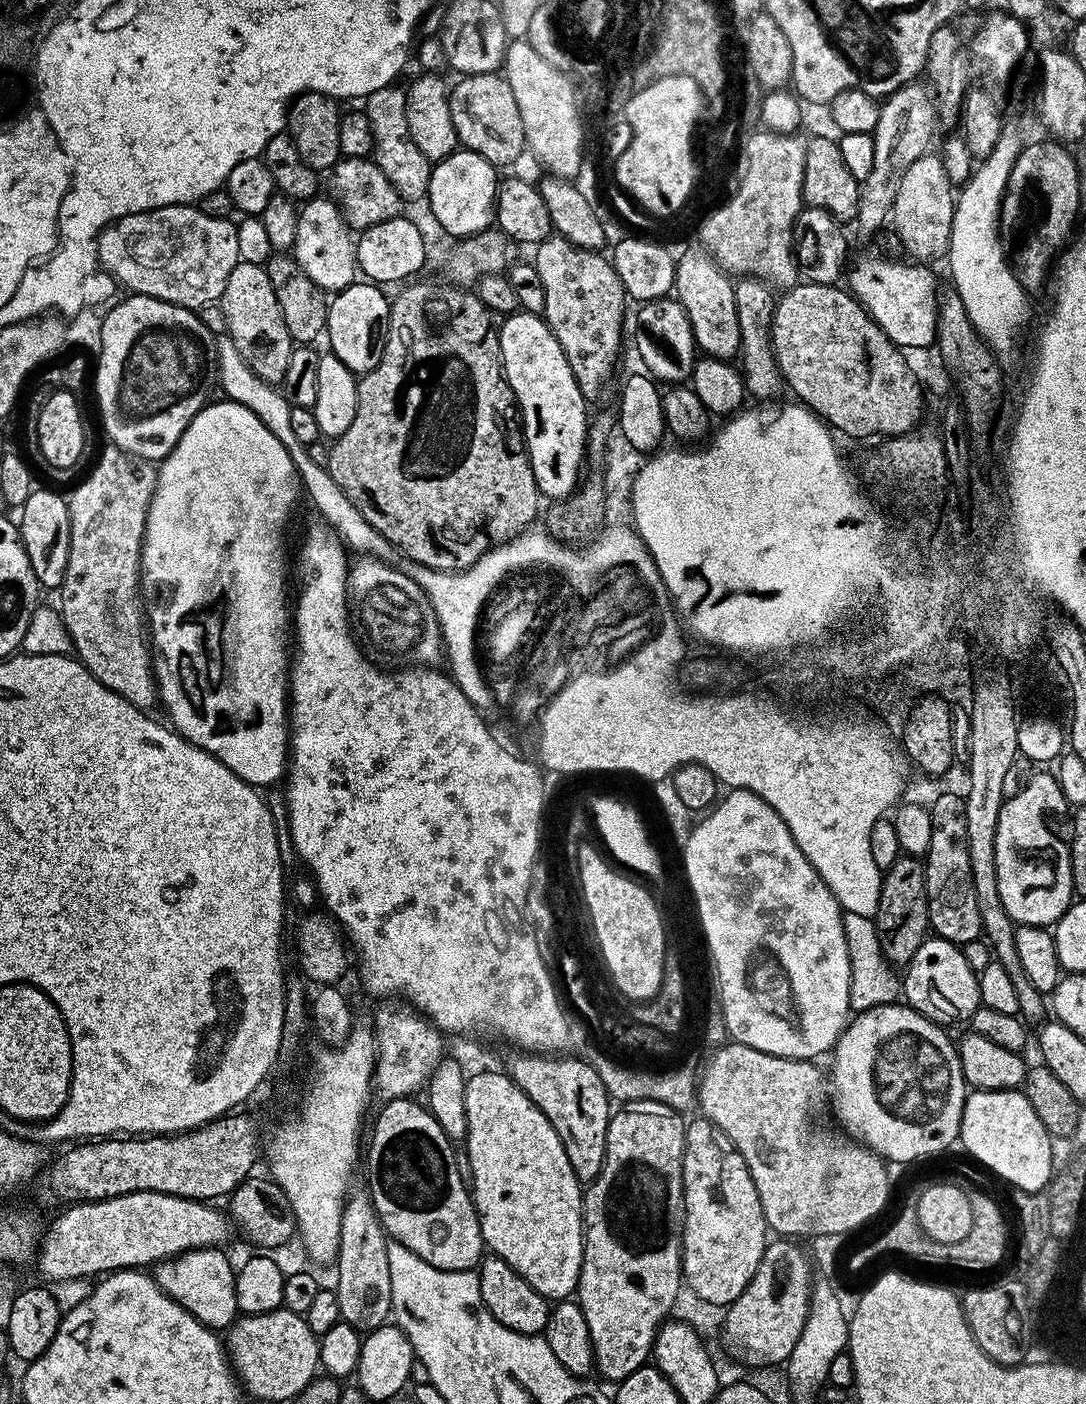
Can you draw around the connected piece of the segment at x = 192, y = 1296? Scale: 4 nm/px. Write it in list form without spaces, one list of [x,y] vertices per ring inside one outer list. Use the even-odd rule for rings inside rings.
[[[219,1247],[214,1248],[195,1248],[189,1252],[183,1252],[181,1256],[173,1256],[171,1260],[162,1260],[154,1268],[154,1279],[161,1290],[174,1302],[178,1302],[198,1322],[202,1322],[213,1330],[228,1330],[232,1327],[238,1316],[236,1307],[236,1272],[234,1264],[228,1261],[228,1256]]]

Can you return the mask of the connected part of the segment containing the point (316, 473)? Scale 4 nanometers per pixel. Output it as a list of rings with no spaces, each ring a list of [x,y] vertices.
[[[222,332],[215,337],[214,354],[215,357],[216,354],[219,357],[218,376],[224,390],[223,395],[229,400],[237,401],[240,405],[246,406],[252,413],[256,414],[263,425],[274,434],[274,438],[278,438],[282,446],[285,446],[286,452],[290,454],[290,458],[294,462],[296,475],[300,478],[303,491],[306,496],[312,499],[313,506],[320,511],[319,519],[327,524],[349,549],[361,548],[359,550],[361,553],[375,554],[380,558],[387,557],[387,552],[390,552],[388,541],[383,540],[377,534],[374,526],[370,526],[370,522],[366,522],[366,518],[354,506],[354,502],[350,502],[350,498],[346,498],[346,494],[342,494],[338,482],[334,482],[334,478],[330,478],[327,467],[323,463],[315,464],[308,457],[309,449],[295,437],[290,423],[292,406],[285,399],[283,393],[273,385],[258,378],[246,366],[245,360],[238,354],[233,340],[228,337],[227,333]]]

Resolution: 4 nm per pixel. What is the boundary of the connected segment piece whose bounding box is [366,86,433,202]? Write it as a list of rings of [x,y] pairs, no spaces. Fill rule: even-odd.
[[[389,86],[382,90],[374,90],[374,94],[366,98],[366,104],[368,104],[366,111],[376,139],[374,159],[382,170],[382,174],[386,174],[386,178],[394,186],[401,201],[418,199],[421,201],[427,197],[433,165],[423,156],[422,150],[418,150],[418,147],[411,141],[410,130],[407,129],[406,92],[403,87],[401,89],[396,87]]]

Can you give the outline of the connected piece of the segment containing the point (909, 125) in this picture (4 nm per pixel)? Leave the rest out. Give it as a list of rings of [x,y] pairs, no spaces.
[[[905,86],[892,93],[880,107],[878,126],[872,133],[874,144],[874,170],[860,187],[860,202],[856,223],[862,233],[876,233],[891,217],[891,206],[897,198],[898,187],[906,170],[929,151],[929,144],[935,137],[934,105],[915,89]]]

